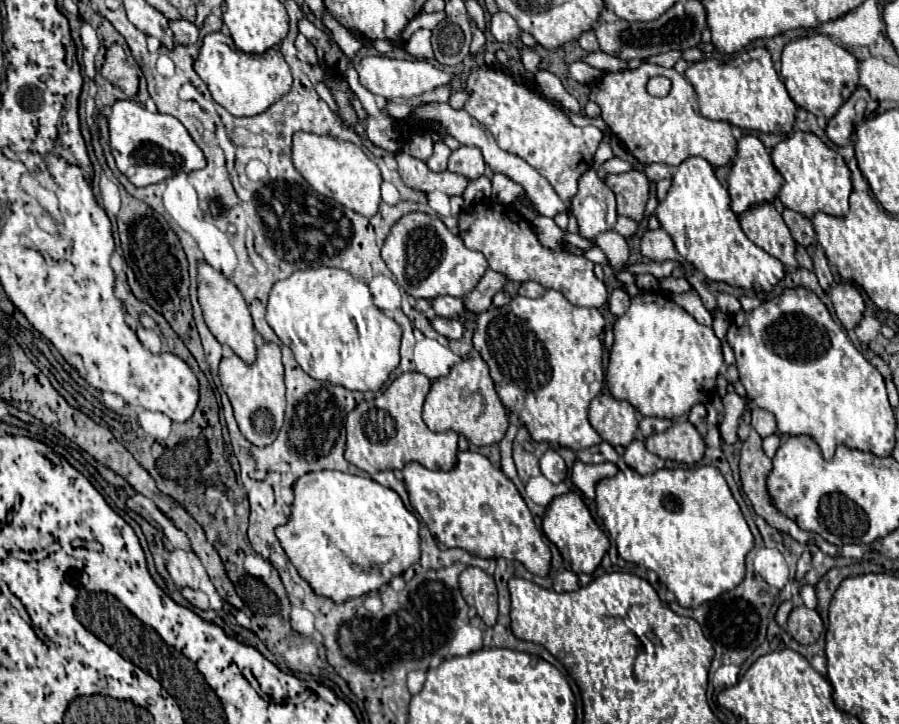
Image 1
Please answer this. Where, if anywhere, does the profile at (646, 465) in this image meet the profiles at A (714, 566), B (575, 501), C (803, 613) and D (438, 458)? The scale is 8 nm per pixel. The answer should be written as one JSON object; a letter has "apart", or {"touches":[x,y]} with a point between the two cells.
{"A":{"touches":[646,474]},"B":"apart","C":"apart","D":"apart"}

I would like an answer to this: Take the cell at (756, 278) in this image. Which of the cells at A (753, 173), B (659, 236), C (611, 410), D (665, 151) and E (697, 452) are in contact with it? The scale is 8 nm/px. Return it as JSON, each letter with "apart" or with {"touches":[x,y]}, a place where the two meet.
{"A":{"touches":[729,203]},"B":{"touches":[675,246]},"C":"apart","D":{"touches":[698,156]},"E":"apart"}

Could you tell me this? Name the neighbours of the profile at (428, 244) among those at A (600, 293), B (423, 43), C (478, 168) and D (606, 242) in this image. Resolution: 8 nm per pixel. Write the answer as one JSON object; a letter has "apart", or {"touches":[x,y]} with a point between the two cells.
{"A":{"touches":[473,249]},"B":"apart","C":"apart","D":"apart"}

